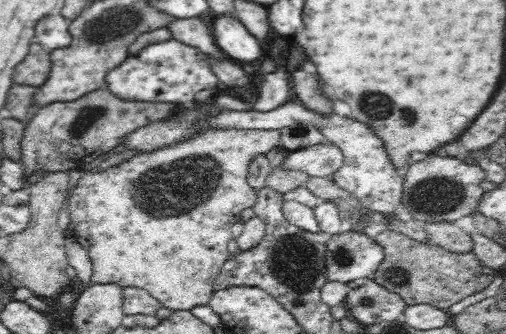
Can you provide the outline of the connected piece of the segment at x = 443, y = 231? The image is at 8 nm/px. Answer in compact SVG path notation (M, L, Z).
M454 221L426 223L426 231L431 243L452 253L473 252L473 239L469 232L461 229Z

